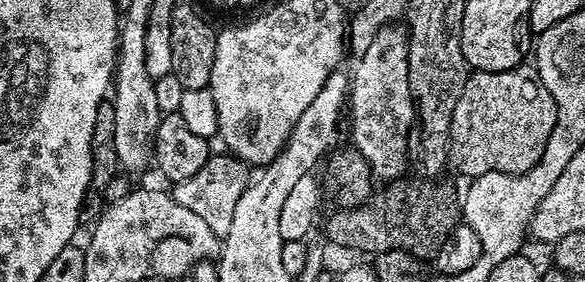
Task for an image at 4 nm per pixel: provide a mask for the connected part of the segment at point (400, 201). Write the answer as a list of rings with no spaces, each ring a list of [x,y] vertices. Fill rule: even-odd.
[[[416,179],[413,185],[401,189],[396,183],[385,184],[381,193],[375,192],[364,204],[353,209],[337,208],[337,213],[329,215],[324,233],[334,244],[360,253],[375,255],[401,249],[421,259],[435,258],[442,243],[446,243],[446,235],[454,231],[462,217],[458,193],[448,185],[435,184],[432,179]]]

